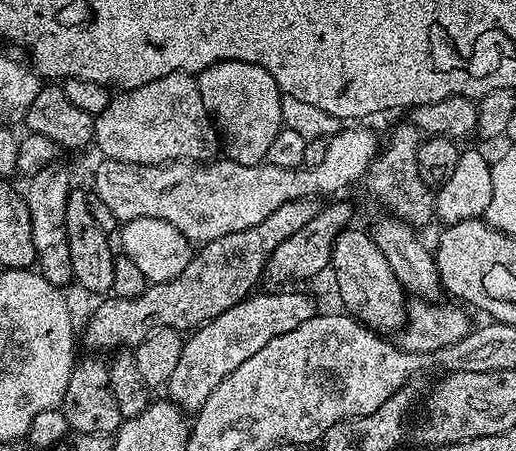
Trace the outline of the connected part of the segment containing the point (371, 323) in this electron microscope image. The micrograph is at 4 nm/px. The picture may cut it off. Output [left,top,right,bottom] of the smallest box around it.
[329,228,408,335]

